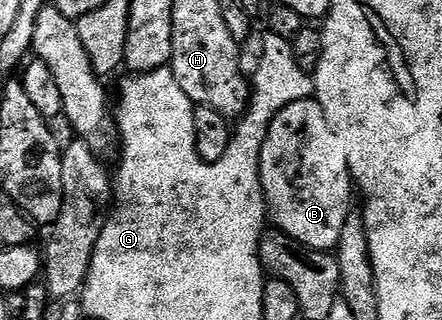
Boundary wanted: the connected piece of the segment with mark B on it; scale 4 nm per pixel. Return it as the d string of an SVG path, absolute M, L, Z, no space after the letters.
M315 98L294 101L290 105L286 105L286 109L282 109L282 113L278 113L278 117L274 117L274 121L270 125L270 133L266 133L266 141L260 144L260 180L264 186L264 202L267 210L270 212L271 222L273 219L273 221L276 222L273 224L275 224L279 230L285 231L292 239L296 239L307 247L313 247L316 251L332 251L337 247L340 243L340 238L344 232L344 226L346 225L349 214L353 210L352 191L354 195L354 180L352 174L348 172L346 149L342 145L338 133L330 125L330 121L326 117L322 105L317 103Z

